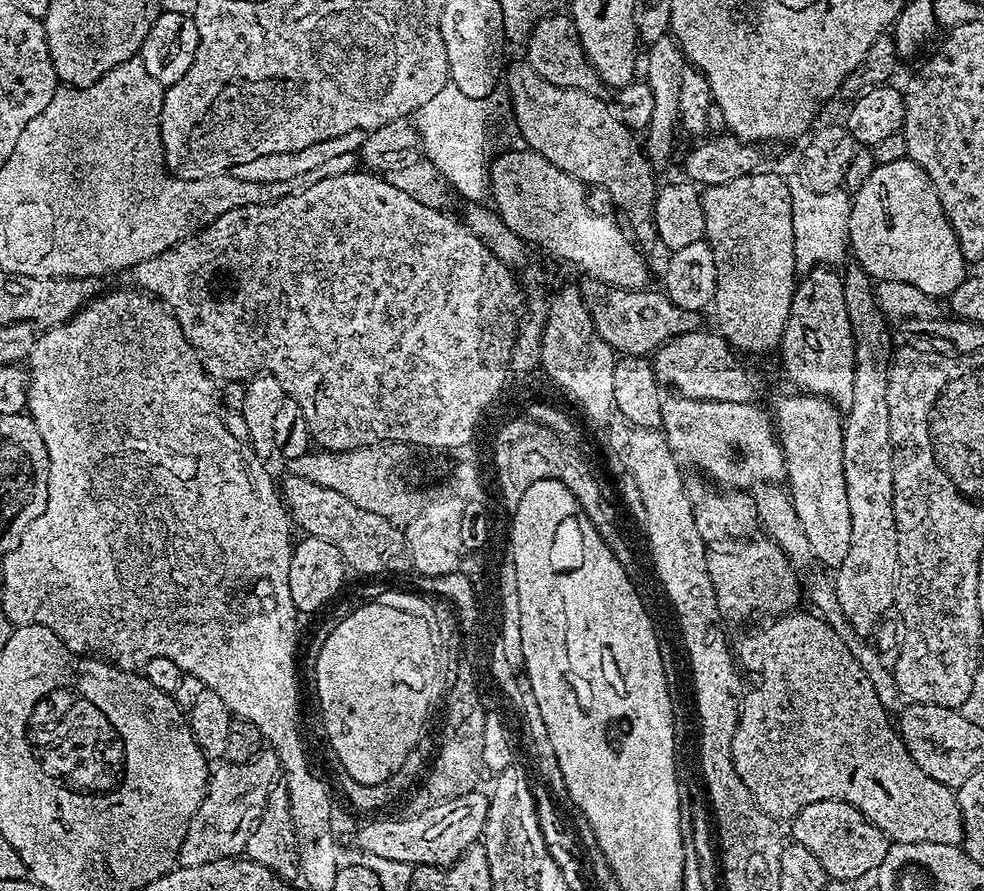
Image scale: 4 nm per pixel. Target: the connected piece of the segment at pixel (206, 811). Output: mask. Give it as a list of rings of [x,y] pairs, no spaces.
[[[265,750],[245,764],[224,762],[221,765],[221,768],[211,769],[208,793],[202,798],[194,818],[190,820],[178,857],[181,868],[206,866],[206,862],[243,857],[252,828],[263,814],[272,789],[277,787],[276,775],[280,776],[282,772],[275,750]]]

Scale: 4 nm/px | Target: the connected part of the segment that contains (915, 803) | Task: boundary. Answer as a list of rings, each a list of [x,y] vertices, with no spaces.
[[[793,610],[787,614],[781,614],[765,626],[761,632],[756,632],[748,640],[748,645],[744,648],[744,660],[753,668],[760,672],[760,681],[749,690],[743,693],[740,705],[740,721],[734,730],[734,742],[732,743],[732,757],[734,766],[746,782],[746,786],[752,789],[754,798],[768,814],[778,822],[791,821],[792,817],[798,814],[810,802],[819,800],[841,800],[850,806],[854,806],[863,816],[884,833],[889,841],[901,844],[902,842],[938,842],[939,844],[959,845],[964,838],[964,815],[960,813],[960,803],[956,800],[956,792],[947,788],[942,782],[930,778],[916,763],[911,754],[906,750],[906,746],[900,741],[900,733],[888,721],[889,709],[878,702],[878,694],[874,694],[874,686],[870,678],[866,678],[866,670],[854,658],[852,648],[847,644],[845,637],[839,636],[834,629],[819,615],[811,611],[800,612]]]

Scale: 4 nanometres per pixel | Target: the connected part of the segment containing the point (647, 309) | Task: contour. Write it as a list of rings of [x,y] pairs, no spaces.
[[[591,278],[585,279],[585,284],[582,284],[582,295],[584,298],[584,305],[588,307],[588,313],[592,316],[598,334],[605,340],[607,344],[612,347],[612,351],[620,356],[643,356],[653,353],[660,345],[665,341],[671,340],[674,336],[680,336],[683,332],[691,332],[697,327],[696,320],[698,320],[697,313],[695,312],[683,312],[678,306],[674,306],[672,301],[668,299],[667,295],[663,291],[660,292],[648,292],[649,290],[633,290],[631,288],[619,288],[613,284],[603,284],[600,280],[593,280]]]

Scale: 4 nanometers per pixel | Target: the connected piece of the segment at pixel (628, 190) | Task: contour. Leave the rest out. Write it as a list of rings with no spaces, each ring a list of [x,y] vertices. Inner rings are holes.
[[[526,62],[520,64],[507,65],[506,80],[508,76],[508,96],[510,101],[510,116],[516,120],[516,128],[524,135],[524,140],[529,149],[545,156],[550,162],[564,172],[569,172],[577,180],[585,185],[597,184],[600,188],[605,188],[612,195],[612,200],[628,215],[627,223],[636,227],[635,235],[651,237],[654,232],[652,223],[652,208],[656,204],[656,190],[658,180],[652,177],[654,171],[647,155],[636,145],[633,129],[624,125],[616,117],[615,111],[608,108],[596,96],[591,96],[591,91],[582,88],[559,88],[554,86],[539,76]]]

